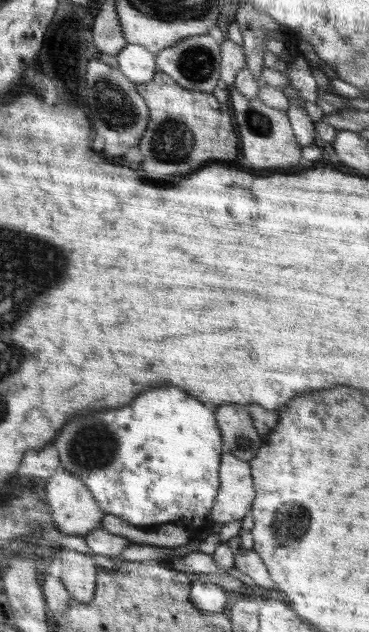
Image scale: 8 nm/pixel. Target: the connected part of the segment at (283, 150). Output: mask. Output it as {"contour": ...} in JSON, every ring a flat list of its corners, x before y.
{"contour":[[231,87,229,101,232,102,236,133,240,134,244,156,254,168,288,168,303,162,301,158,303,148,296,142,291,122,284,111,262,103,257,96,246,98]]}

